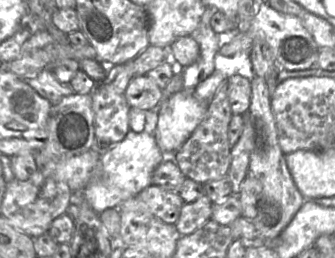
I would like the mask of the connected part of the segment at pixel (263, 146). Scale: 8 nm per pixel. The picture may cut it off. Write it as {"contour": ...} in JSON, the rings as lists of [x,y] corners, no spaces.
{"contour":[[[255,75],[250,83],[250,106],[242,114],[243,130],[247,128],[251,142],[250,163],[237,196],[241,204],[241,215],[252,221],[263,236],[273,240],[291,223],[306,199],[297,188],[287,167],[286,155],[280,148],[265,78]]]}

